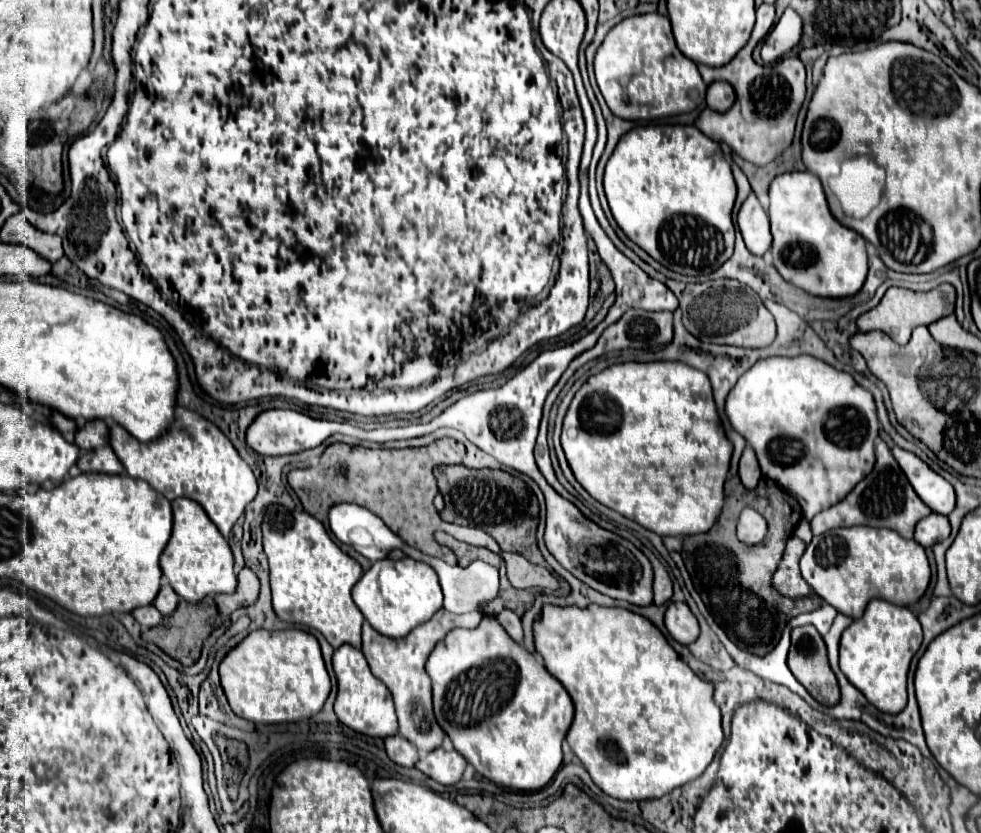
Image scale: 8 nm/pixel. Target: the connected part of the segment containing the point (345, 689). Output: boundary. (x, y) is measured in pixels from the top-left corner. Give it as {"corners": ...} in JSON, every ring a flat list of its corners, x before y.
{"corners":[[344,644,334,652,332,664,334,664,336,680,338,680,338,696,336,696,336,704,334,704,338,720,342,724,346,724,348,728,352,728,360,734,366,734,366,736,378,736,378,738,394,736,398,730,398,722,396,722,396,714,394,714,392,696,390,696,386,684,382,684,376,676,372,676,364,654,358,648]]}

